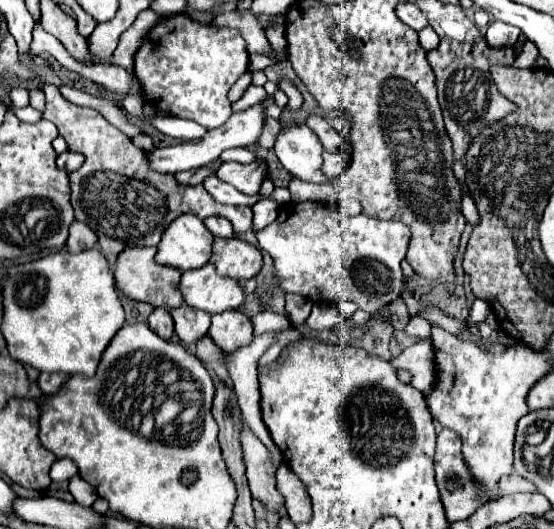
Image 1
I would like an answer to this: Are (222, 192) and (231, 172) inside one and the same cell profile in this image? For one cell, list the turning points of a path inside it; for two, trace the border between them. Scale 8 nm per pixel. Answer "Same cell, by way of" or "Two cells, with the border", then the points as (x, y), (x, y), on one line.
Two cells, with the border (216, 174), (219, 180), (231, 184), (231, 186), (237, 188), (239, 192), (243, 192), (243, 194), (248, 194), (249, 196), (260, 194)

